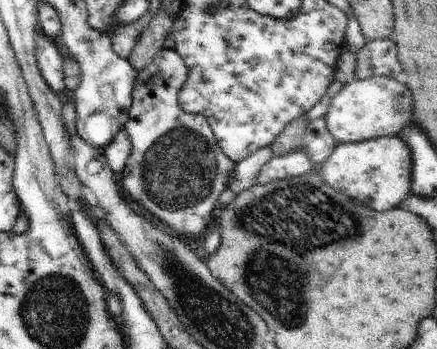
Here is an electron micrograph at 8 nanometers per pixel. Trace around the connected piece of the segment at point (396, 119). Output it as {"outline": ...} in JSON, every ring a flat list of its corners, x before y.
{"outline":[[370,77,346,83,331,100,324,118,330,134,339,143,360,142,398,135,412,122,413,94,392,77]]}

